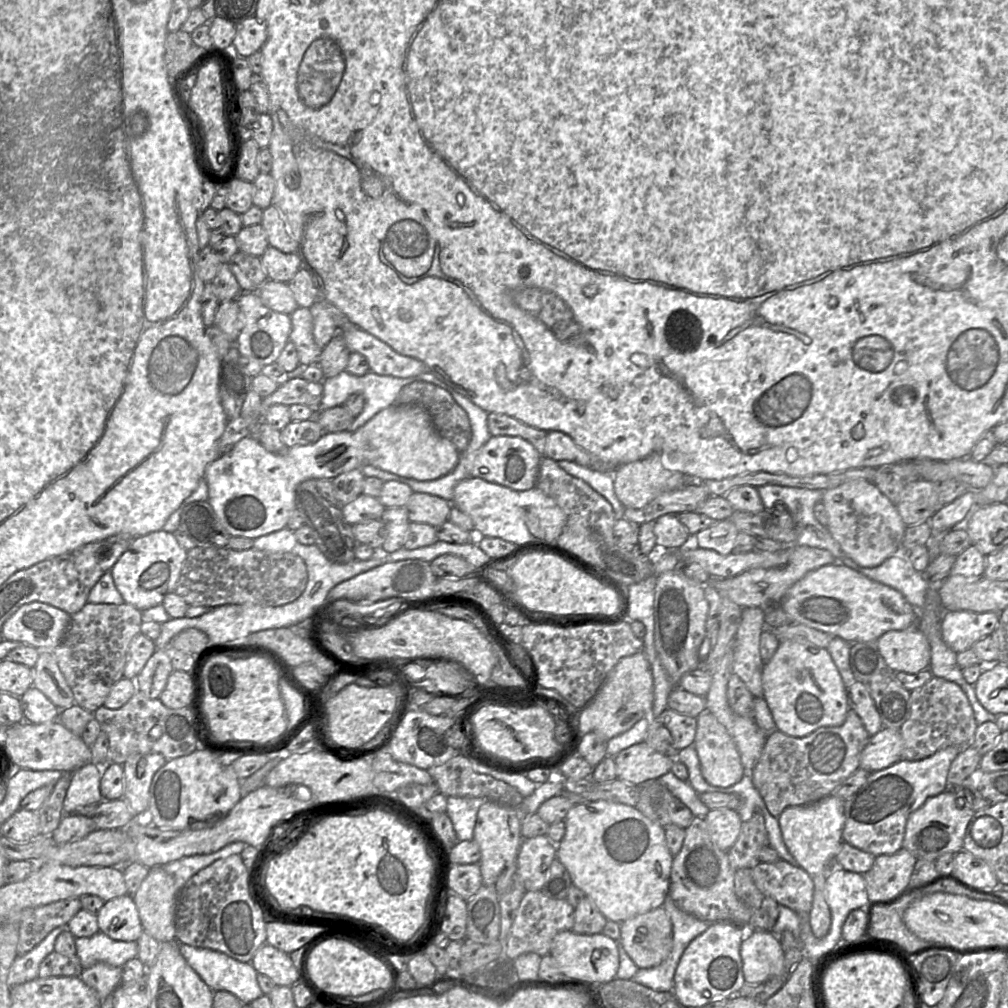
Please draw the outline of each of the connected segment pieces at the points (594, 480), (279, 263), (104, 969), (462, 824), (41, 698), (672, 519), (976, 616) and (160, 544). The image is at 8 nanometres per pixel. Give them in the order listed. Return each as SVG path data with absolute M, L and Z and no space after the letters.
M568 460L557 461L557 463L568 474L583 480L597 493L603 496L611 504L616 520L624 518L625 507L618 500L614 492L613 473L603 473L592 470Z
M268 246L260 259L267 278L278 282L289 282L302 267L298 252L283 253L271 246Z
M98 962L84 969L80 978L104 1000L112 994L122 982L122 967Z
M448 797L446 813L451 819L458 841L472 840L477 813L487 799L477 797Z
M31 686L21 697L24 721L33 724L53 722L58 719L58 709L39 689Z
M666 514L655 520L654 534L660 550L673 551L681 548L691 537L675 514Z
M945 611L941 620L941 636L955 653L971 649L978 640L990 636L997 628L1000 613Z
M159 530L136 537L111 569L115 586L125 603L134 606L140 611L157 606L163 602L167 594L174 592L186 557L187 550L180 546L175 536L170 532Z

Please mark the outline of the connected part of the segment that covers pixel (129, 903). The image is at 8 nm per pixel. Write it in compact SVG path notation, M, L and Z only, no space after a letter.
M131 895L105 902L97 913L101 932L118 941L138 941L143 933L139 912Z

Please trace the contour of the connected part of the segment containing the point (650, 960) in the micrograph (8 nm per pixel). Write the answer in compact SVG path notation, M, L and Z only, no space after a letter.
M663 906L620 923L620 940L638 968L660 965L673 946L671 919Z

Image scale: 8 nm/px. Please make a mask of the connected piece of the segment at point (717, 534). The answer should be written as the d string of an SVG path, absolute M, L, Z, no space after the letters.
M726 519L699 531L695 539L699 548L714 550L721 555L729 555L734 550L738 533L736 526Z

